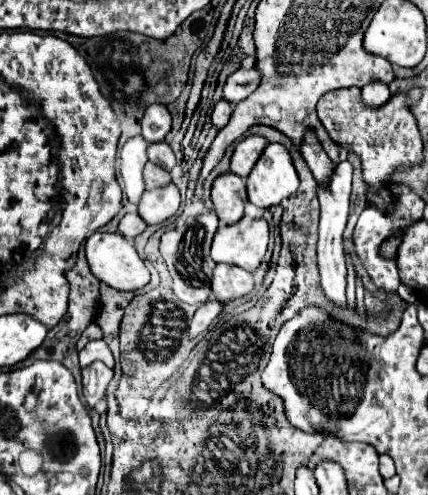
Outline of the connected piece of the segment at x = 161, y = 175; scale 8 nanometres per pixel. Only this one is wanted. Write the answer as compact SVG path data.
M148 162L144 166L144 184L146 184L146 190L166 186L168 182L170 182L170 174L164 168L160 168L160 166L152 164L152 162Z

